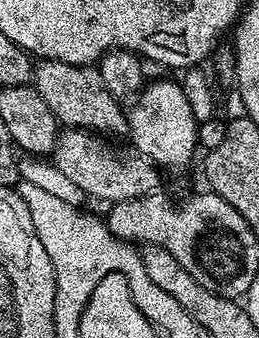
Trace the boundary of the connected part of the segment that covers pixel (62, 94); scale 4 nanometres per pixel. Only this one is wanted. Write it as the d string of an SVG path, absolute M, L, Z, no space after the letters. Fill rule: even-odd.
M42 60L34 67L32 85L44 96L48 108L57 116L59 123L66 128L77 128L97 132L102 136L125 135L128 118L117 98L108 90L97 65L77 66L64 64L60 60Z

